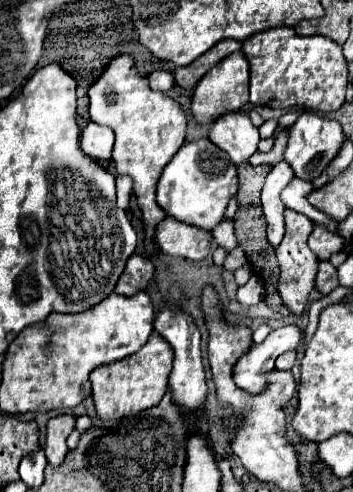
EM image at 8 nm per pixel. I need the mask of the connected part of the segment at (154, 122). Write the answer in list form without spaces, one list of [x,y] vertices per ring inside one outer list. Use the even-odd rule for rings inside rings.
[[[121,55],[109,63],[99,81],[91,85],[89,99],[91,121],[107,125],[115,133],[115,147],[111,157],[115,175],[127,175],[133,179],[133,195],[137,197],[145,225],[145,253],[149,257],[161,257],[161,251],[155,243],[155,229],[159,221],[167,217],[167,213],[163,213],[163,209],[159,209],[159,203],[155,201],[155,185],[167,161],[171,161],[171,157],[185,143],[185,113],[179,109],[179,103],[175,99],[153,91],[147,79],[139,77],[129,55]]]

